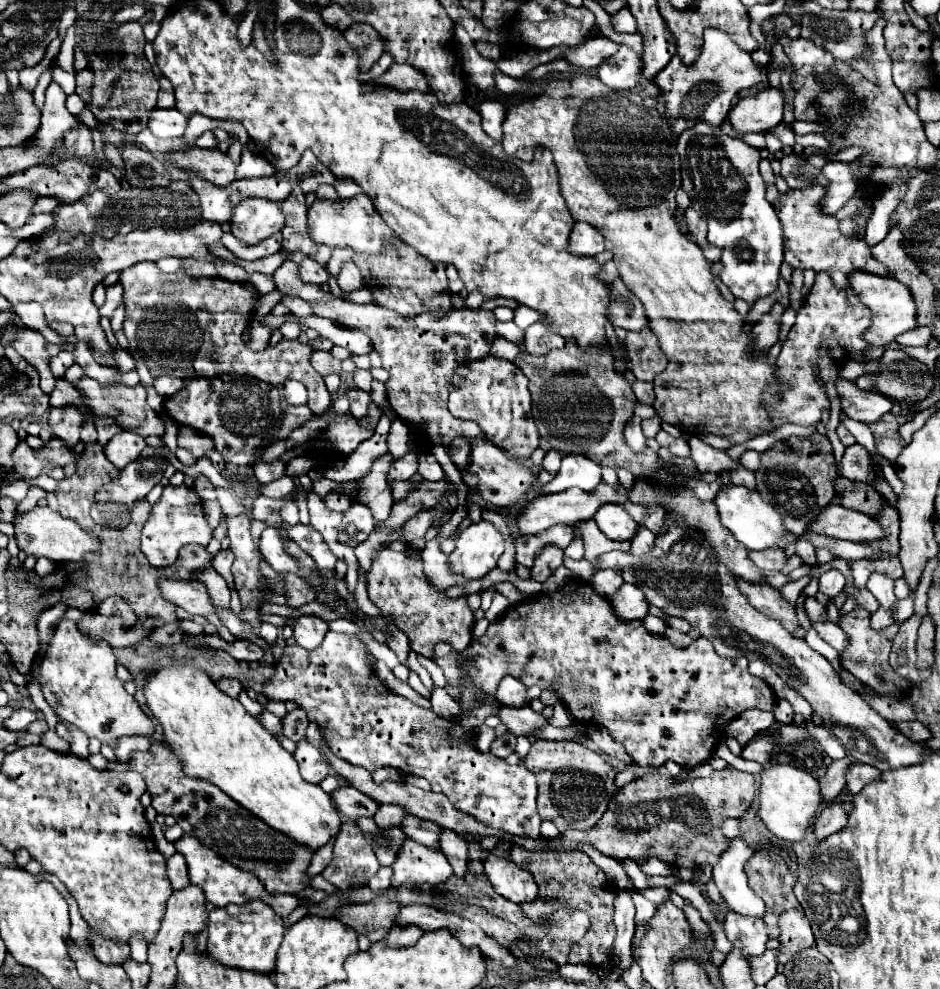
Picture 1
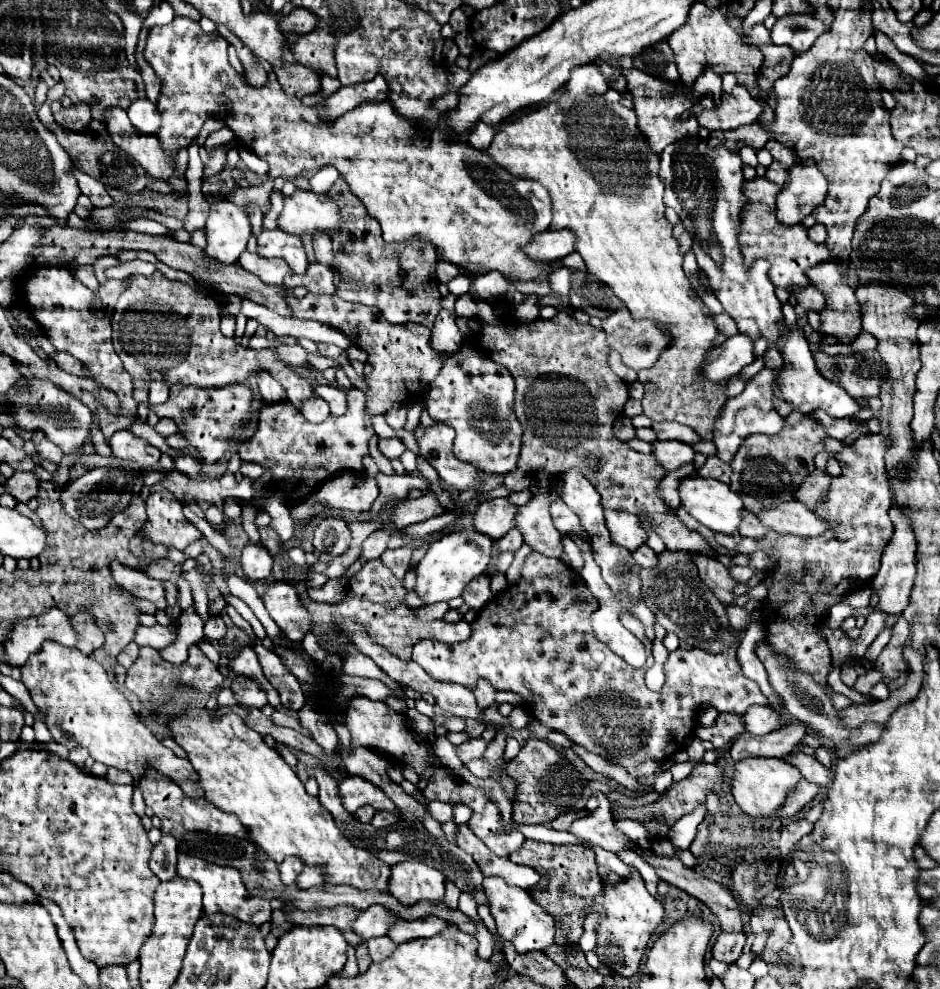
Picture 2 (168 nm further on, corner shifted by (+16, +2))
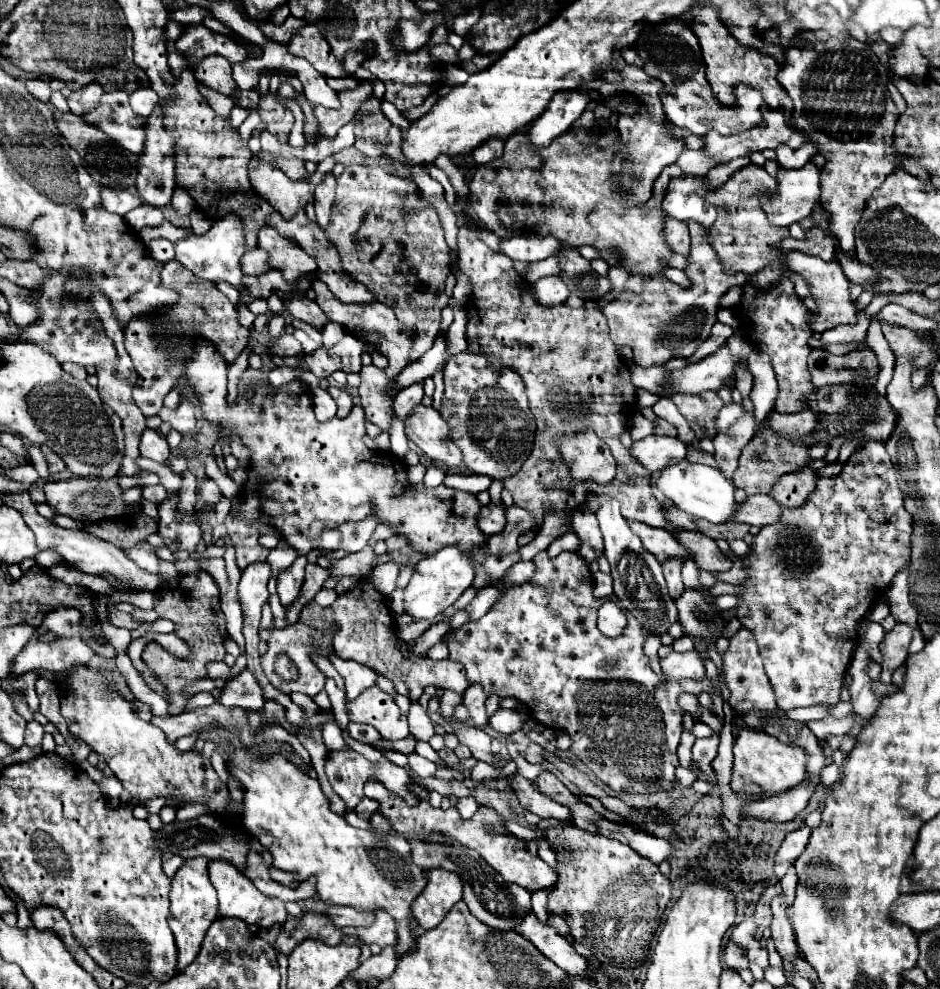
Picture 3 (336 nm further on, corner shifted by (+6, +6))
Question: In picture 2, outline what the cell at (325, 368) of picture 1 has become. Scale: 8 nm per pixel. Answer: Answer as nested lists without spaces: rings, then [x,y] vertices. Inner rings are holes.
[[[294,343],[294,345],[280,345],[276,349],[276,353],[278,353],[280,361],[284,361],[284,363],[288,363],[292,367],[304,367],[308,363],[308,353],[298,343]]]

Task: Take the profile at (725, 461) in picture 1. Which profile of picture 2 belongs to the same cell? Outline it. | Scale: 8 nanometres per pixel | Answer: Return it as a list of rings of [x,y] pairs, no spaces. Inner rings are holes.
[[[654,441],[652,455],[666,471],[676,471],[682,463],[690,463],[694,459],[694,449],[682,441]]]

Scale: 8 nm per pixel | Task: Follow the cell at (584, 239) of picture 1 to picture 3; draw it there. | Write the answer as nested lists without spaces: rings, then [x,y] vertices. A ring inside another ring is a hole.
[[[516,235],[502,241],[500,253],[508,255],[510,259],[534,263],[554,255],[558,247],[562,247],[562,241],[554,239],[554,235]]]

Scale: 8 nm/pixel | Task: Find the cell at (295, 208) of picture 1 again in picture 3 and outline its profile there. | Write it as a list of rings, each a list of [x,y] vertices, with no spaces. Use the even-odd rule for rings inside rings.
[[[264,225],[258,231],[258,247],[270,253],[270,261],[274,269],[282,269],[288,281],[296,281],[304,273],[316,271],[316,261],[298,247],[292,239],[286,239],[274,231],[274,227]]]

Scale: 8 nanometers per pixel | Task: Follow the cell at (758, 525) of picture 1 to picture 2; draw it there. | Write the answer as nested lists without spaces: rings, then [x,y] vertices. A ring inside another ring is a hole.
[[[690,475],[690,477],[684,477],[680,481],[680,487],[678,487],[678,493],[680,493],[680,503],[682,507],[696,519],[700,521],[702,525],[706,525],[708,529],[712,531],[722,531],[722,533],[728,533],[732,535],[738,525],[740,525],[740,517],[742,517],[742,501],[740,497],[728,487],[724,485],[722,481],[718,479],[704,479],[700,475]]]

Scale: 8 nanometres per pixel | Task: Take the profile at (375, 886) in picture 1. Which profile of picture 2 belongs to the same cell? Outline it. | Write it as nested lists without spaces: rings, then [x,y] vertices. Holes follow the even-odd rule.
[[[208,711],[188,713],[182,719],[170,721],[168,727],[174,733],[174,741],[188,753],[192,767],[196,767],[208,803],[220,807],[226,813],[234,813],[244,825],[244,829],[248,831],[250,841],[256,843],[270,859],[274,859],[276,863],[282,863],[286,857],[294,855],[294,857],[300,857],[304,865],[322,867],[324,877],[326,877],[324,883],[330,883],[330,885],[344,883],[344,885],[352,885],[356,889],[366,889],[366,891],[388,891],[390,867],[382,859],[378,859],[374,853],[352,845],[336,827],[334,817],[320,805],[320,801],[306,793],[302,781],[290,769],[290,765],[276,753],[276,749],[268,747],[262,735],[246,727],[246,723],[236,713],[224,715],[224,719],[212,719]]]

